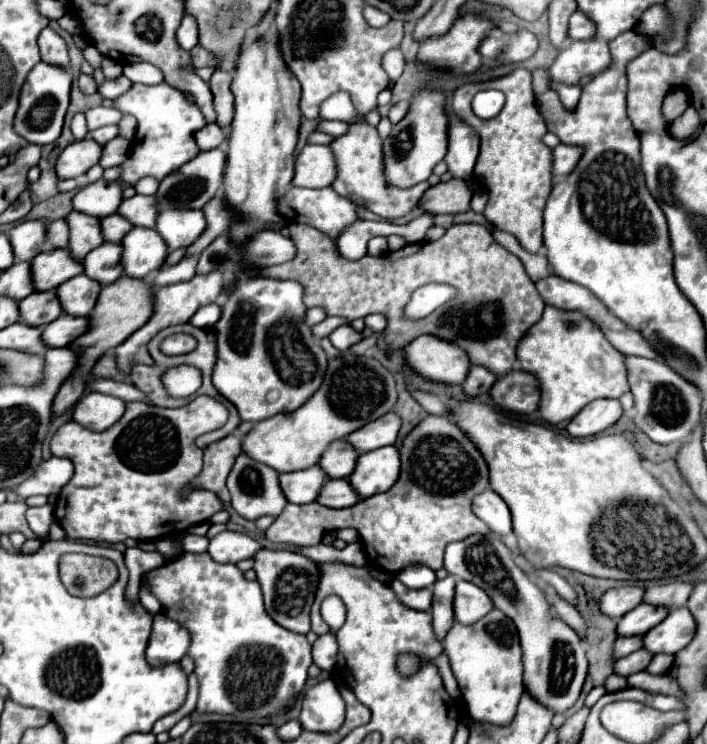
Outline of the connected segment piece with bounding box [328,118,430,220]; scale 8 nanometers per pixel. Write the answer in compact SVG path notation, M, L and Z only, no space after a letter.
M356 118L354 122L348 124L348 132L334 138L328 144L334 152L336 158L336 182L332 182L332 188L340 194L350 198L352 202L372 210L374 214L394 220L400 216L406 216L420 200L422 192L430 186L428 182L414 184L410 188L398 188L398 186L388 186L384 178L384 152L382 152L382 140L376 132L374 126L370 126L364 118Z

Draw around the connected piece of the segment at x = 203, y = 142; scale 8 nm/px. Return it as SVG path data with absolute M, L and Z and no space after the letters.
M206 124L204 130L196 132L196 144L200 146L200 150L212 150L218 148L220 144L224 144L226 134L218 124Z

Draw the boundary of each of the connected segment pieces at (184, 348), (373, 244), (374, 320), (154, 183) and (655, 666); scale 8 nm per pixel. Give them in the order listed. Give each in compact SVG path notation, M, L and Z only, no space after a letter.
M172 334L160 344L160 350L164 350L164 354L168 356L186 354L188 350L194 350L194 348L196 348L196 340L190 338L188 334Z
M384 236L372 238L372 240L368 242L368 254L372 254L372 256L380 256L380 254L384 254L386 250L388 250L388 244L386 244L386 238L384 238Z
M370 314L364 318L366 328L372 328L374 332L382 332L386 328L386 318L382 314Z
M142 178L136 186L136 194L154 194L156 190L158 190L158 180L154 180L154 178Z
M669 654L654 655L646 670L652 674L659 675L667 672L674 661L674 656Z

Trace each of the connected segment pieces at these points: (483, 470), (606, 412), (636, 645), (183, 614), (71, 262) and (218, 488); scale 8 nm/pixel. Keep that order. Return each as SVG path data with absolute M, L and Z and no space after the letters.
M426 416L408 432L400 448L400 478L396 484L356 506L334 510L310 504L286 504L284 512L266 530L270 542L316 546L320 540L342 528L354 528L360 534L368 564L384 572L400 572L410 564L426 564L432 570L442 568L444 548L450 542L472 534L488 534L488 526L472 514L472 498L488 488L488 464L478 446L446 416Z
M594 400L584 406L566 426L566 432L574 438L588 438L600 434L612 426L622 416L622 406L618 400Z
M630 636L630 638L618 638L614 642L614 652L612 652L612 658L618 660L618 658L624 658L636 650L642 648L642 636Z
M184 552L176 560L146 572L140 580L148 586L150 594L162 604L162 614L180 622L192 638L188 656L194 660L194 674L200 682L200 696L196 712L202 714L228 714L244 722L254 718L268 718L286 712L294 698L304 690L308 680L308 668L312 666L310 650L304 634L284 630L266 614L260 594L260 584L256 580L246 580L236 564L218 564L210 554L190 554Z
M54 248L50 252L40 252L32 260L32 282L36 292L46 292L54 290L62 282L70 280L72 276L80 274L82 262L76 262L68 250Z
M234 434L204 448L204 470L190 484L190 488L200 486L206 490L212 490L228 506L230 494L226 488L226 478L232 470L232 462L236 460L236 454L240 454L240 438L236 438Z

